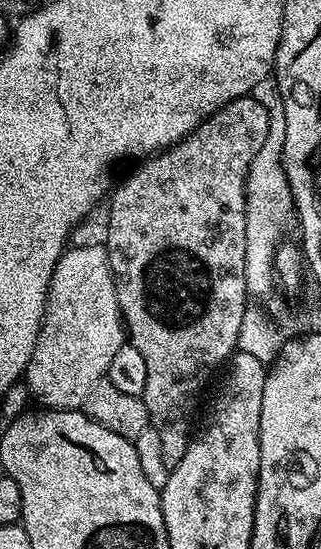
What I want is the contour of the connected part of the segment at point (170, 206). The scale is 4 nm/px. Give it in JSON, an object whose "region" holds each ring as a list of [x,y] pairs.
{"region":[[[252,96],[231,100],[174,146],[138,161],[118,186],[116,183],[108,199],[109,227],[103,245],[109,253],[128,345],[139,348],[147,364],[147,388],[143,388],[141,397],[145,399],[149,425],[159,432],[163,464],[170,468],[183,460],[183,452],[189,447],[189,425],[201,385],[213,373],[216,375],[237,350],[239,328],[243,328],[247,309],[245,298],[250,297],[245,279],[245,181],[251,160],[259,156],[268,131],[269,113],[263,104]]]}

